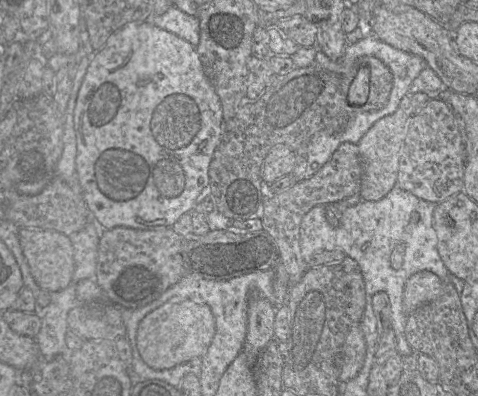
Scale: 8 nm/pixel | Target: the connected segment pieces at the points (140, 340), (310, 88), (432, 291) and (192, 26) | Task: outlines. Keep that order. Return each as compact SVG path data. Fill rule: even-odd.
M175 300L147 314L139 323L136 347L142 360L154 370L171 369L194 358L201 358L215 334L215 319L202 301Z
M363 56L362 58L359 58L354 64L344 64L344 68L341 72L331 72L322 66L313 63L307 67L294 67L287 73L283 74L276 74L273 76L273 78L270 80L270 82L265 87L263 93L261 96L256 100L244 100L239 107L237 108L234 116L230 119L224 122L224 129L223 134L220 140L220 143L218 147L215 149L213 153L212 160L209 165L209 186L211 189L211 195L213 195L215 200L215 207L216 209L226 218L229 220L248 220L253 217L259 217L262 210L263 205L263 185L265 182L263 181L261 177L261 168L263 161L268 154L268 152L278 144L283 144L291 148L292 150L296 151L299 147L302 145L308 145L310 139L313 135L320 131L325 132L341 132L345 129L349 121L360 112L369 112L369 111L377 111L385 107L389 101L390 93L393 87L393 75L389 68L378 58L374 56ZM361 67L368 67L370 69L370 91L369 96L366 101L366 103L362 106L353 106L348 101L348 92L350 89L351 82L353 80L353 77L357 75L357 72L359 68Z
M430 271L413 274L406 282L403 309L409 315L418 307L434 301L443 293L443 282Z
M171 6L161 15L153 15L150 22L189 42L195 48L199 44L200 31L198 17L189 15L177 7Z

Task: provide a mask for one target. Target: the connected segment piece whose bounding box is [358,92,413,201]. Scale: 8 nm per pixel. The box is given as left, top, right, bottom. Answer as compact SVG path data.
M412 93L406 94L398 109L391 115L377 121L358 143L360 158L363 165L360 196L366 201L379 201L397 184L400 156L413 117Z

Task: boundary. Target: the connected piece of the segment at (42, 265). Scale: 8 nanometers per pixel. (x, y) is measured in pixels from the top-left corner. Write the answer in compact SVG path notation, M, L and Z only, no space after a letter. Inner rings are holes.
M20 228L19 241L30 273L41 289L54 293L72 283L75 270L74 247L68 236L54 230Z

